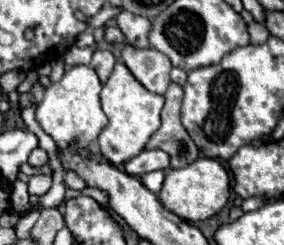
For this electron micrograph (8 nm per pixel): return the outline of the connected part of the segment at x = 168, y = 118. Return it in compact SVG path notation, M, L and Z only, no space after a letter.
M170 84L164 98L166 104L162 108L162 126L148 140L146 150L160 148L170 156L172 168L182 168L198 158L198 148L180 122L182 88L178 84Z

